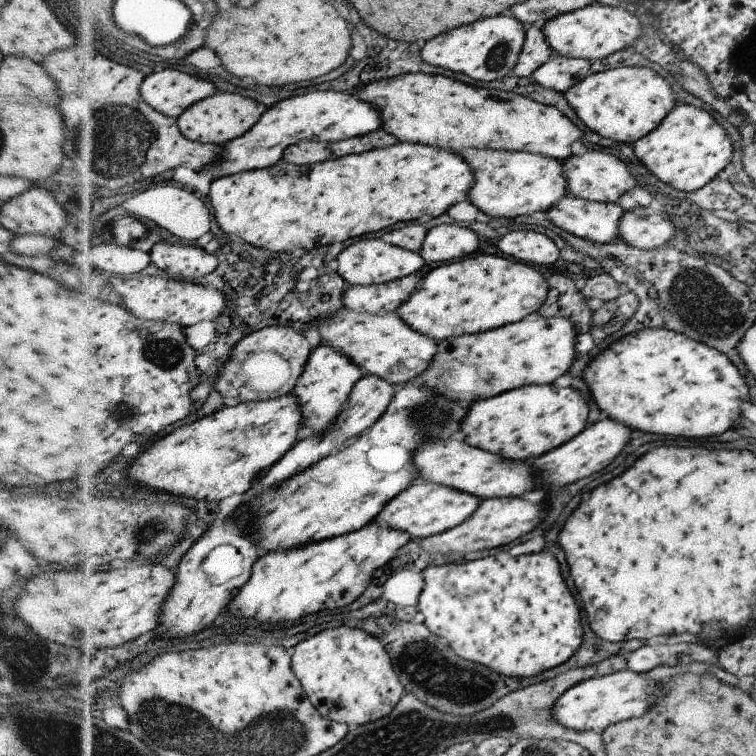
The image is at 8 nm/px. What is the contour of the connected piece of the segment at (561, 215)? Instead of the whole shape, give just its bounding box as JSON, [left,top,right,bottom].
[544,194,623,244]

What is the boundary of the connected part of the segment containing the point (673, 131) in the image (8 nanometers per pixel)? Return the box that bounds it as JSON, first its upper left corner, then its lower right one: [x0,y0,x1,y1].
[632,103,736,192]

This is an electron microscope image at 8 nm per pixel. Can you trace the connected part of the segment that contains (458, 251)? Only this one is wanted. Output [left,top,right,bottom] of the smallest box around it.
[420,224,478,262]

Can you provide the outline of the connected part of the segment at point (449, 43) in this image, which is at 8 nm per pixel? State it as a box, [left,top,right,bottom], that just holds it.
[420,15,525,85]

